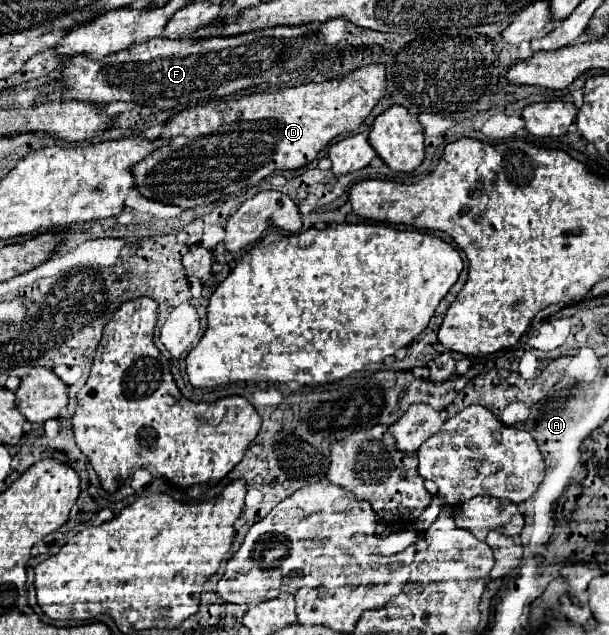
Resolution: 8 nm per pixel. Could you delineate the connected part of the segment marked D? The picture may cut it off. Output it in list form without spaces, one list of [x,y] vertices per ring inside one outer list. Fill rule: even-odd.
[[[376,62],[356,68],[344,78],[332,78],[320,84],[308,82],[294,88],[282,88],[276,92],[254,92],[238,100],[208,102],[204,106],[188,108],[168,120],[162,138],[170,138],[168,146],[158,148],[148,158],[132,168],[136,188],[142,196],[160,202],[194,208],[198,204],[210,204],[232,194],[246,190],[250,184],[258,184],[274,170],[294,170],[312,162],[318,152],[336,136],[354,132],[372,108],[386,94],[386,66]]]

